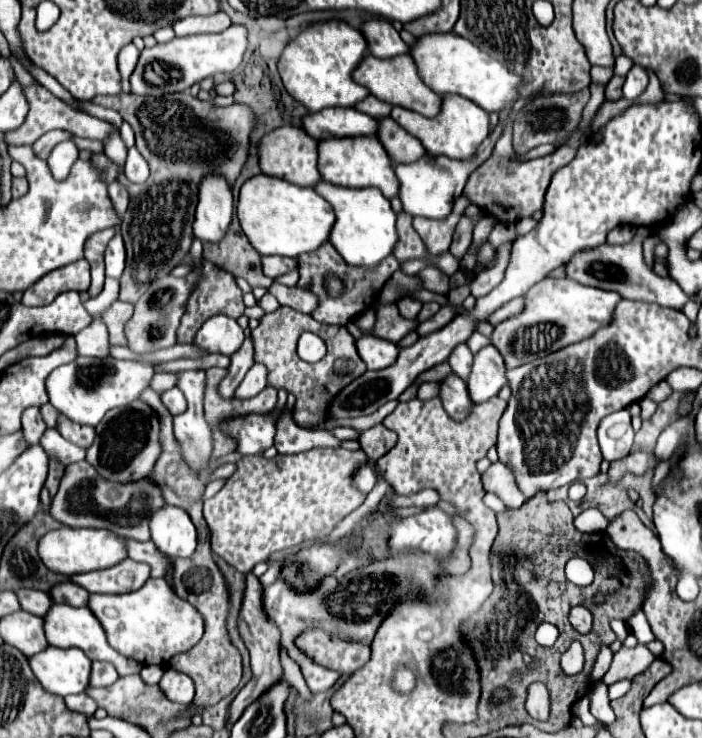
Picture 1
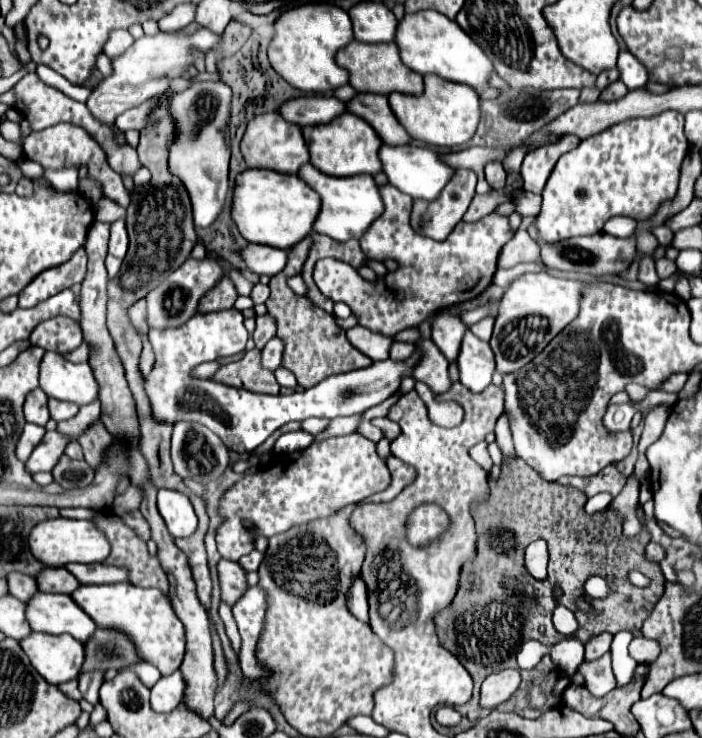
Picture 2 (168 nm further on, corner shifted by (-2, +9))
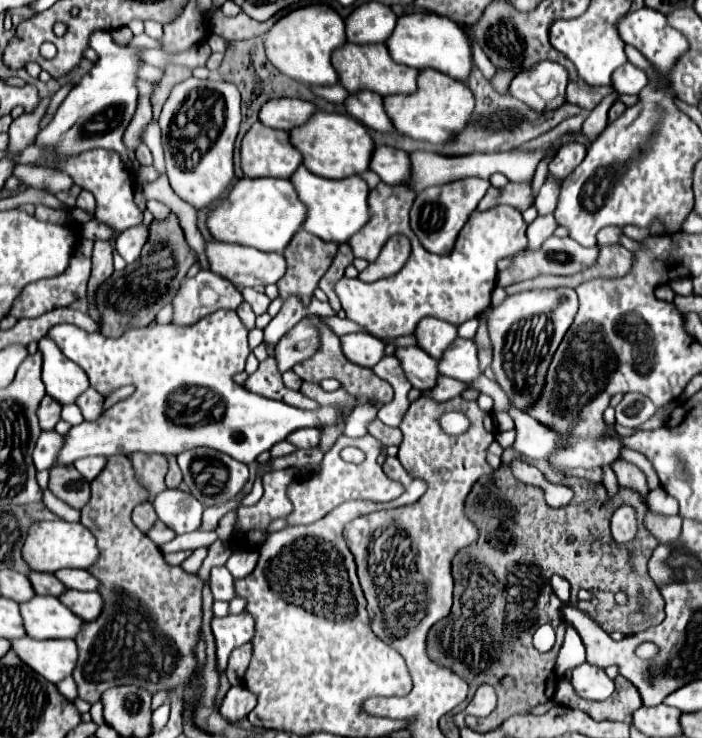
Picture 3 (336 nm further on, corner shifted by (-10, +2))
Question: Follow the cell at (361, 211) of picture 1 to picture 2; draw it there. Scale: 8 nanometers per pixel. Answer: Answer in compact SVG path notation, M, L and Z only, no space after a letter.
M305 164L305 168L299 170L297 176L303 178L303 182L309 184L309 188L313 188L321 198L321 210L319 216L315 218L315 228L313 228L319 234L325 234L339 242L347 242L351 238L359 240L363 232L371 226L371 222L383 214L383 200L379 188L369 174L357 174L353 178L351 176L335 178L319 172L311 164Z

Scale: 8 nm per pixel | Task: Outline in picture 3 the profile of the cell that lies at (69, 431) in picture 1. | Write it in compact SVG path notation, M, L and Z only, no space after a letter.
M111 455L107 457L107 465L103 471L91 481L91 499L81 509L81 523L95 535L99 547L99 559L89 573L93 573L101 581L101 595L105 599L103 615L95 619L95 623L87 623L83 627L83 635L75 639L79 647L79 663L73 671L73 679L79 691L107 691L107 675L113 675L113 683L135 683L139 687L147 687L147 691L169 691L179 683L179 679L187 681L191 671L195 669L195 657L191 651L195 649L195 639L199 637L201 627L201 589L205 579L209 577L209 569L213 565L225 565L231 547L227 541L217 539L209 547L209 555L203 563L203 571L199 579L181 571L181 567L171 567L165 563L159 547L139 531L131 521L131 511L135 505L147 501L147 491L137 483L131 461L127 455Z

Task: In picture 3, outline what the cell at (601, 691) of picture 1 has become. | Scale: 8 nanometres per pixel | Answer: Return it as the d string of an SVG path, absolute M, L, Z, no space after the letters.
M583 663L579 665L579 669L573 671L571 685L575 687L577 695L593 701L605 701L615 693L615 683L607 677L605 669L589 663Z

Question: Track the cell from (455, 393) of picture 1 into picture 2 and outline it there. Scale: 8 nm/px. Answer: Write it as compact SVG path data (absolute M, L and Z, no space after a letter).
M417 340L415 348L419 344L423 344L423 364L415 364L415 372L411 372L411 376L415 380L425 382L433 390L433 394L447 392L451 386L451 380L447 374L445 356L439 352L439 348L431 340Z

